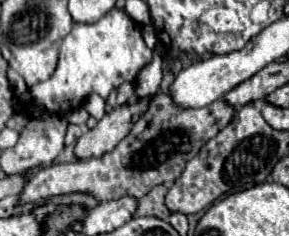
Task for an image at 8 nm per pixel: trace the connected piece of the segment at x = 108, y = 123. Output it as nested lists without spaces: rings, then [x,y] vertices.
[[[140,97],[134,103],[114,107],[98,121],[94,129],[88,129],[78,139],[74,155],[78,159],[90,159],[112,151],[130,133],[130,129],[134,127],[138,117],[146,111],[146,105],[150,105],[150,101],[152,97]]]

